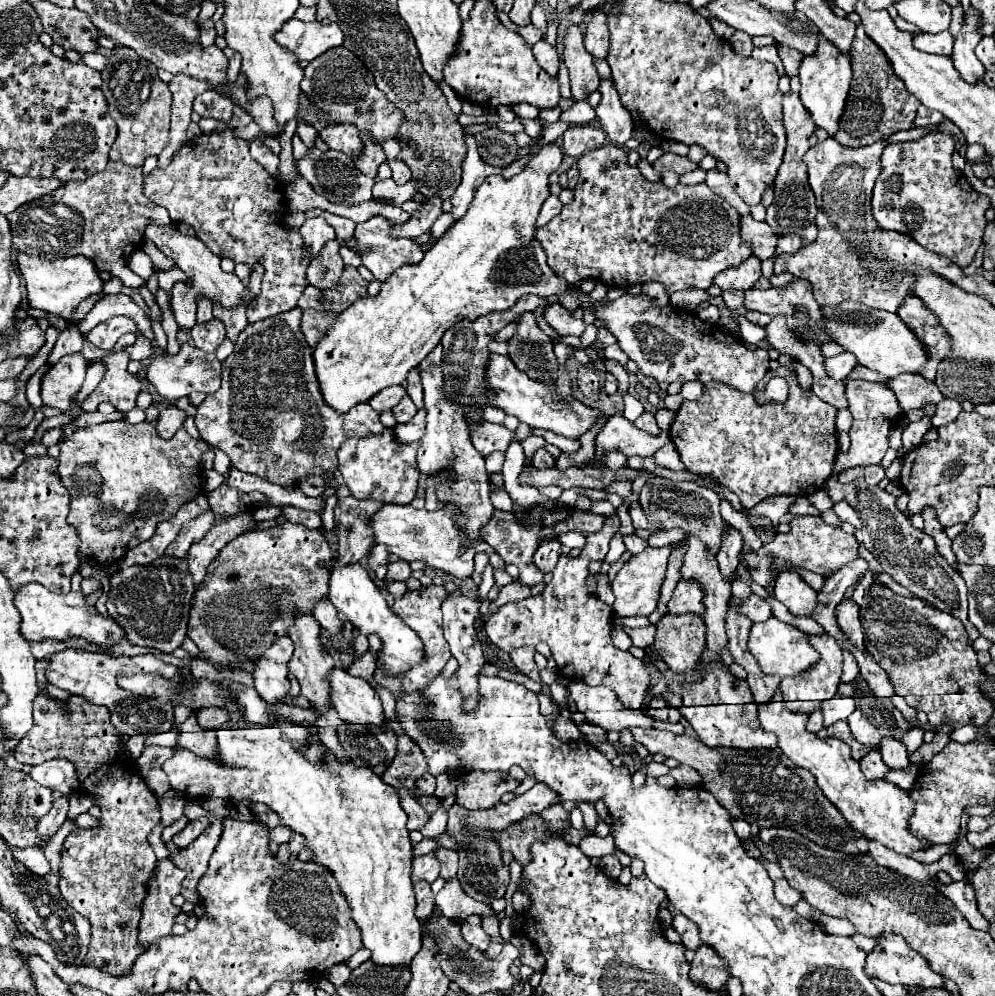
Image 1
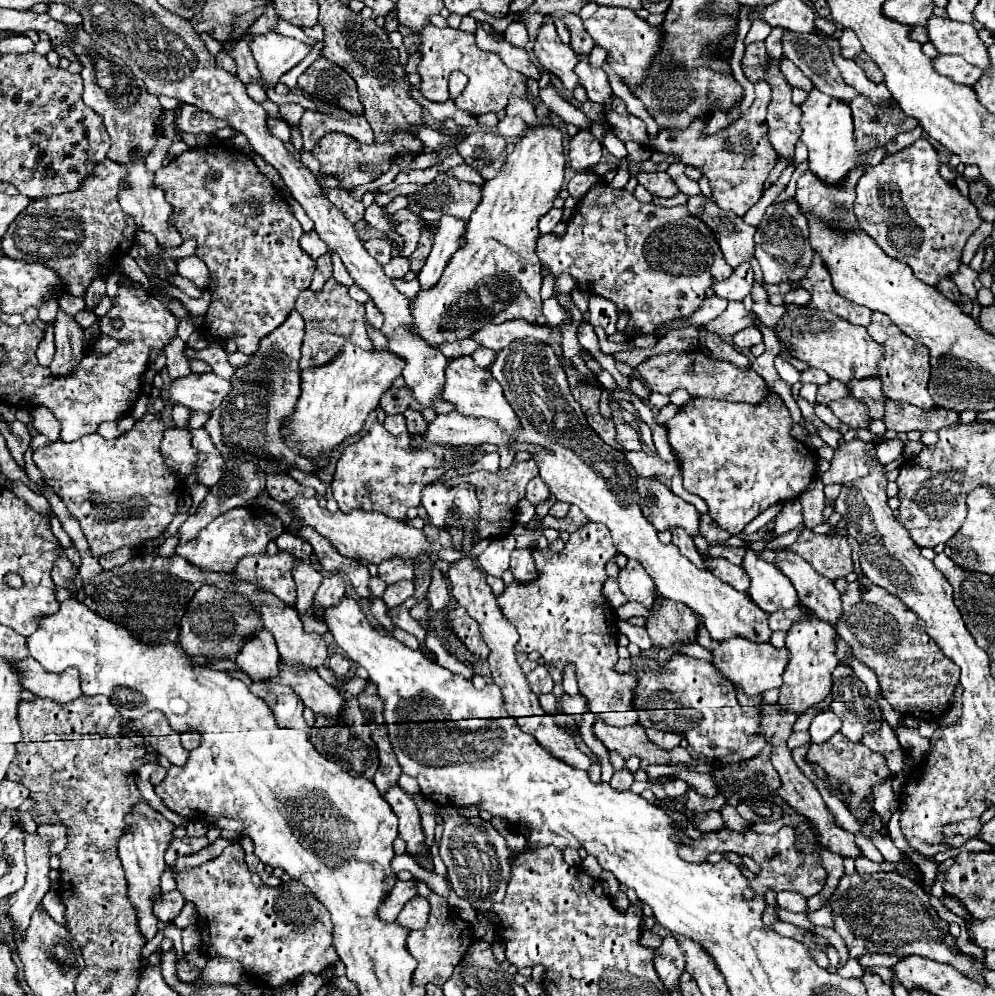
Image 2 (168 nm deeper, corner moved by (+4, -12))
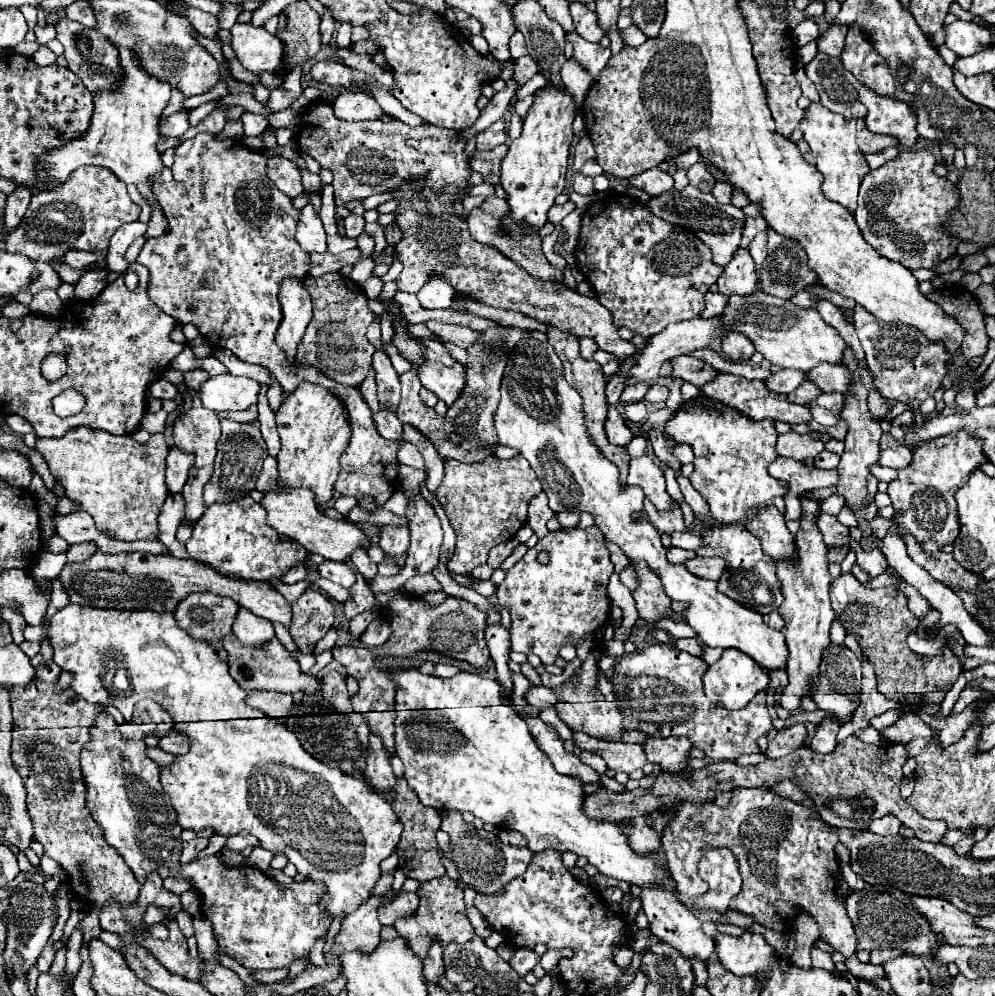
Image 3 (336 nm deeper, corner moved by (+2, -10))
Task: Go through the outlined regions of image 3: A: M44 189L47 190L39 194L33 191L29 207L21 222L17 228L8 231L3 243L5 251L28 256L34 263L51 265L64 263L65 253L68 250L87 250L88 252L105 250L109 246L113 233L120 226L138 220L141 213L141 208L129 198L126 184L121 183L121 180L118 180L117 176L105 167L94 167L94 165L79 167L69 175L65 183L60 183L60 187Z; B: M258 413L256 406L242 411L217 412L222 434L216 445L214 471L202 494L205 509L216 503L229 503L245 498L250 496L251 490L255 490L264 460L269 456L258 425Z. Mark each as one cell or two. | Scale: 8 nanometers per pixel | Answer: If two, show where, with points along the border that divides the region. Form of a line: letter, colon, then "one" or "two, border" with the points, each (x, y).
A: one
B: two, border (220, 420), (222, 418), (230, 418), (241, 423), (257, 423)

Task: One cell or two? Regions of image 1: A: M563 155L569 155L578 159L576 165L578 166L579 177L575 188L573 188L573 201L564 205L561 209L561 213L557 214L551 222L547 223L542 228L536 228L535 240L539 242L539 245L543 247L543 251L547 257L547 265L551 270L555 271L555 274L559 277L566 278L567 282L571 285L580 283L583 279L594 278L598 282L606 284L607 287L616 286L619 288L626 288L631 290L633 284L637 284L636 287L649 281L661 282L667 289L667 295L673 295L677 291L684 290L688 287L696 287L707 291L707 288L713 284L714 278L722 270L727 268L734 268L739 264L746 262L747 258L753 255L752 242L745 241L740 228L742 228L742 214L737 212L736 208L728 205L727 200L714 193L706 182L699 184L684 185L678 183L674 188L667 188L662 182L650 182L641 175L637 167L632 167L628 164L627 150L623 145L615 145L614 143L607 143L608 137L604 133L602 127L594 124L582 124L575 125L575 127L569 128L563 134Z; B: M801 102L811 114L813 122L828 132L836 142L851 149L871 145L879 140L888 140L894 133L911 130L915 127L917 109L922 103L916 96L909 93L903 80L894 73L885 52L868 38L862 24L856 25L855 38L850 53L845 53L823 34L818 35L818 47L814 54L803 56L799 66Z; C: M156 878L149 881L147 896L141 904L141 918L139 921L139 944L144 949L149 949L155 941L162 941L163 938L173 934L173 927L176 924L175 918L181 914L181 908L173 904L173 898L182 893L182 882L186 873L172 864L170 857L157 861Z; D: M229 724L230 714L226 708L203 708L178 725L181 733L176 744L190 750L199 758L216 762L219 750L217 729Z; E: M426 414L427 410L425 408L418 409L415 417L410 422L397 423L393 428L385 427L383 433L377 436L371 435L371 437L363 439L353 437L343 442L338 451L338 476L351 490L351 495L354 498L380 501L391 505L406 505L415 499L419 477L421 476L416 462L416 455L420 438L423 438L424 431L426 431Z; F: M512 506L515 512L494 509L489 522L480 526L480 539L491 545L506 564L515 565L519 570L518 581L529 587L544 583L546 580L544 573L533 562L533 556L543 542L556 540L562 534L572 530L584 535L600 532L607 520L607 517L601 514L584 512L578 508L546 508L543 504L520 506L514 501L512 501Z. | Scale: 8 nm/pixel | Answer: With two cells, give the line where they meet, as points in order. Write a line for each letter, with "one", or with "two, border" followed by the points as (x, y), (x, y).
A: two, border (606, 143), (586, 151), (577, 158)
B: two, border (850, 53), (851, 78), (849, 88), (842, 112), (839, 115), (838, 127), (832, 137)
C: one
D: two, border (196, 713), (197, 721), (201, 725), (216, 729)
E: two, border (392, 428), (391, 432), (400, 443), (417, 443)
F: one

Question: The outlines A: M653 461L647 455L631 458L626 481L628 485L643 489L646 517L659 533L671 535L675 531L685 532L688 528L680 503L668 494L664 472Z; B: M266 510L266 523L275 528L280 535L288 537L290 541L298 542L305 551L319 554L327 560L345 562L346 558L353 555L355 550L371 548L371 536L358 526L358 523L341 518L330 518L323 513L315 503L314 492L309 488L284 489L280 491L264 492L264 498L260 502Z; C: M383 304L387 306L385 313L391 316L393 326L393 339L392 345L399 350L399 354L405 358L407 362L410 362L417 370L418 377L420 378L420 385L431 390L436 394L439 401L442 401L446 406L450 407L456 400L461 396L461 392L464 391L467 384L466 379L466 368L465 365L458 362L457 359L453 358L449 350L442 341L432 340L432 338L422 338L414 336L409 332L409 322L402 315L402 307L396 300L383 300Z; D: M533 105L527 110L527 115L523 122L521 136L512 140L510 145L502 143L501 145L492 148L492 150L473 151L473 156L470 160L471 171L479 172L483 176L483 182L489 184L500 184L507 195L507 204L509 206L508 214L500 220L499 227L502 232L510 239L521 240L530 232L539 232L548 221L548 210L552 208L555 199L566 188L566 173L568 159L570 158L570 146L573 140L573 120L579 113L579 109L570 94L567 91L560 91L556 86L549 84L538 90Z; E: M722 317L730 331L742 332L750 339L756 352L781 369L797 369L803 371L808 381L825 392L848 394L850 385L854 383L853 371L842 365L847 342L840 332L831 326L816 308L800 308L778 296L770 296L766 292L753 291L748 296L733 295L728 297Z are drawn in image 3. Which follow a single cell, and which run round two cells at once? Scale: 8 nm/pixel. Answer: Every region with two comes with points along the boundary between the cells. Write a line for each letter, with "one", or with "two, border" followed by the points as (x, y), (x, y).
A: two, border (645, 497), (661, 510), (670, 509), (674, 506), (679, 507)
B: one
C: two, border (420, 337), (420, 342), (425, 347), (423, 354), (424, 363), (417, 370)
D: two, border (509, 145), (499, 164), (498, 183)
E: two, border (841, 365), (823, 362), (806, 373)

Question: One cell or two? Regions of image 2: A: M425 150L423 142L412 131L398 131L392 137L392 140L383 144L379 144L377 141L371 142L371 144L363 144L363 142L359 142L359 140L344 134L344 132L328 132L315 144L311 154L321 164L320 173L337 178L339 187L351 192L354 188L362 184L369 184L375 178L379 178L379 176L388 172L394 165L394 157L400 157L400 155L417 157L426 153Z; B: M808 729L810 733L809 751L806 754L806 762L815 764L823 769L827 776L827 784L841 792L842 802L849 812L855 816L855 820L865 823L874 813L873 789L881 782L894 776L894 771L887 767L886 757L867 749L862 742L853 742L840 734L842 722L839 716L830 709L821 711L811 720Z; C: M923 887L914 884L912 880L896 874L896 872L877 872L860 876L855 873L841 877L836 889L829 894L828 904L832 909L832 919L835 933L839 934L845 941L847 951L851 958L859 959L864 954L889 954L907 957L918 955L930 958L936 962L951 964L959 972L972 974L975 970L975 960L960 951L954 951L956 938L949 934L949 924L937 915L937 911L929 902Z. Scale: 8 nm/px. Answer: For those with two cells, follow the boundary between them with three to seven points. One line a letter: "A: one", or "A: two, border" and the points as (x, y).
A: one
B: two, border (839, 731), (821, 743), (811, 743)
C: one

